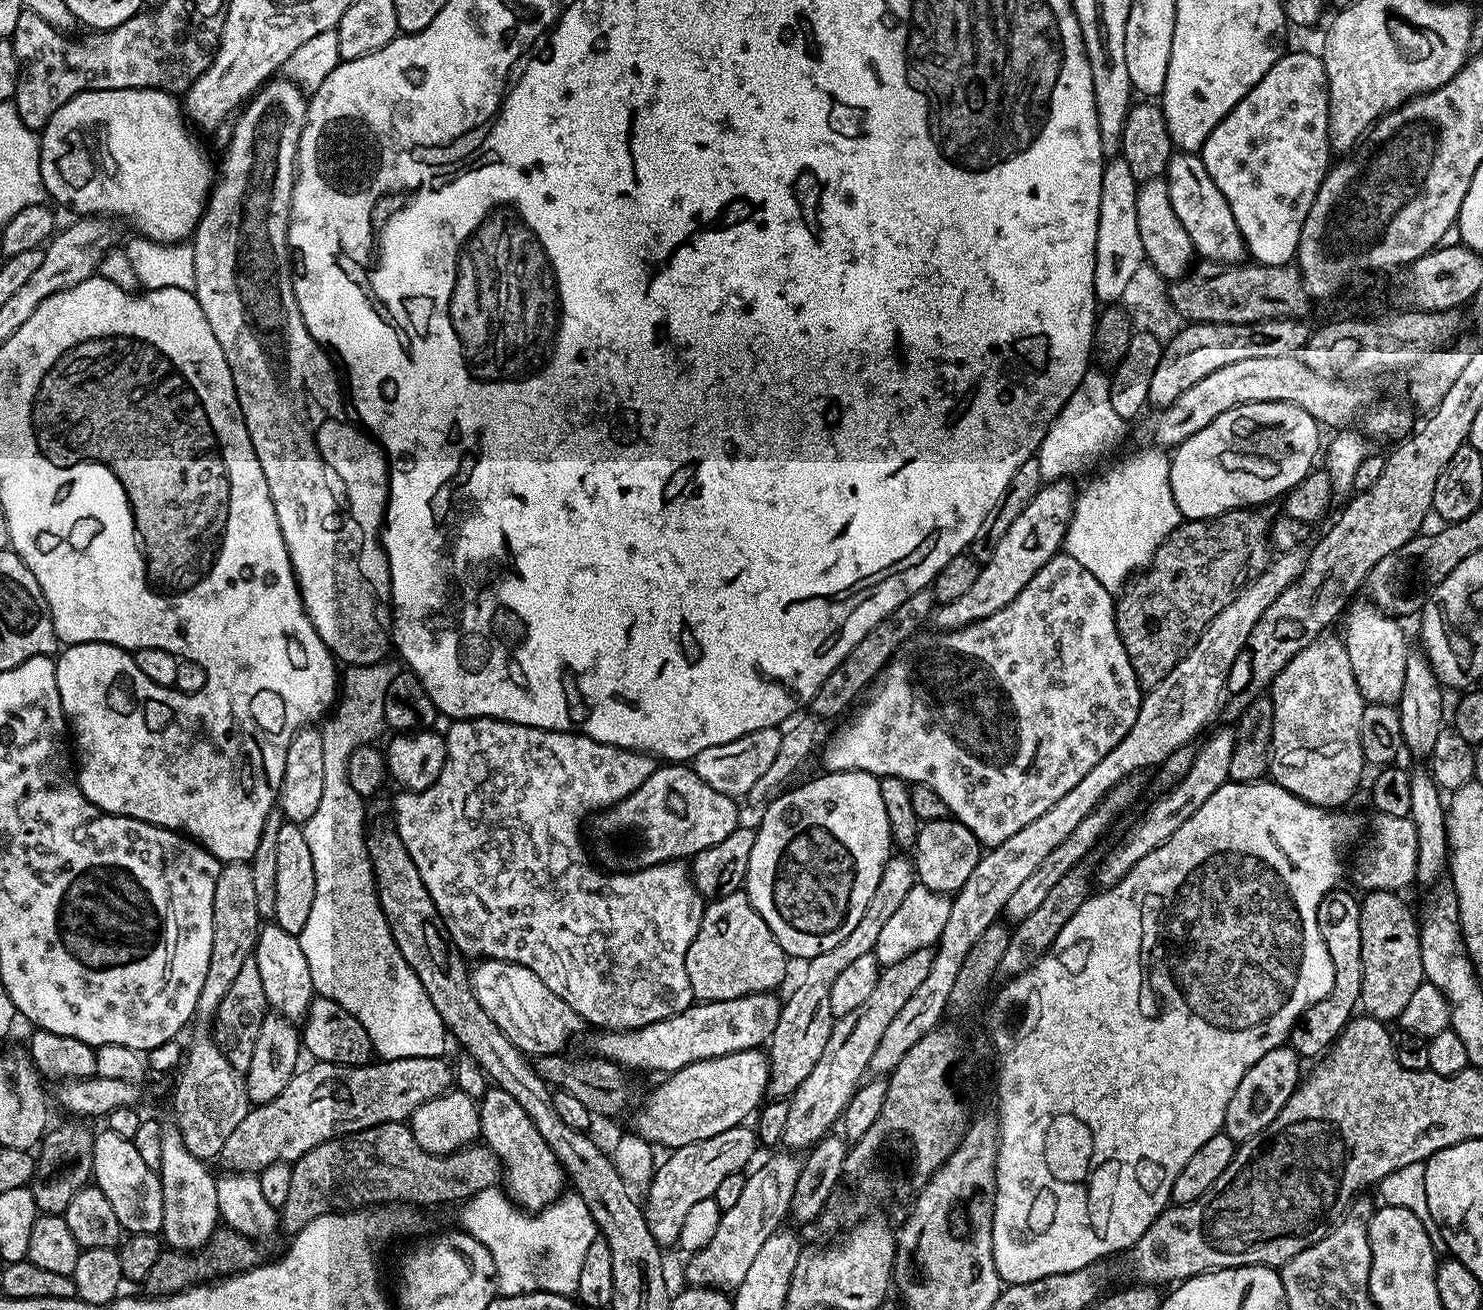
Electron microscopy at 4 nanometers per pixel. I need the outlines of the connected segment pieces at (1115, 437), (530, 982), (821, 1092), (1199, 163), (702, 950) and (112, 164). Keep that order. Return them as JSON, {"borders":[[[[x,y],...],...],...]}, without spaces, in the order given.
{"borders":[[[[1089,370],[1082,382],[1070,394],[1066,406],[1054,418],[1046,438],[1042,438],[1040,451],[1035,457],[1041,467],[1044,482],[1063,480],[1071,477],[1071,472],[1080,472],[1091,456],[1108,452],[1124,436],[1126,421],[1121,418],[1110,402],[1110,376],[1107,371]]],[[[484,958],[475,964],[478,965],[473,965],[469,976],[479,1005],[520,1052],[532,1058],[563,1053],[568,1039],[586,1028],[586,1021],[569,1004],[562,1002],[534,970],[508,960]]],[[[931,947],[924,948],[915,950],[908,957],[902,958],[900,962],[887,965],[881,971],[878,986],[874,986],[870,998],[866,998],[866,1002],[862,1002],[862,1006],[858,1006],[858,1010],[850,1010],[850,1014],[839,1017],[833,1023],[830,1042],[826,1042],[814,1070],[810,1070],[810,1074],[806,1074],[806,1082],[802,1082],[802,1086],[798,1086],[798,1090],[794,1090],[794,1094],[790,1097],[790,1114],[786,1118],[786,1130],[782,1130],[782,1144],[785,1149],[811,1149],[813,1144],[823,1140],[835,1129],[832,1128],[835,1124],[837,1127],[838,1121],[843,1117],[845,1106],[850,1102],[850,1098],[865,1077],[869,1075],[870,1058],[874,1058],[874,1050],[878,1050],[878,1042],[882,1042],[882,1034],[886,1034],[890,1022],[894,1022],[894,1018],[898,1018],[898,1010],[902,1010],[902,1006],[906,1006],[906,1002],[910,1002],[910,998],[914,998],[914,990],[918,990],[918,986],[922,986],[922,982],[926,982],[926,974],[930,974],[932,969],[933,955]]],[[[1173,151],[1168,171],[1168,201],[1178,214],[1178,222],[1190,234],[1190,242],[1197,257],[1218,264],[1234,264],[1243,261],[1246,256],[1244,239],[1234,222],[1234,214],[1218,186],[1214,186],[1214,178],[1206,170],[1204,161],[1194,152]]],[[[747,891],[731,892],[725,896],[717,896],[704,909],[704,917],[700,923],[694,942],[690,942],[690,950],[686,950],[686,975],[690,977],[690,990],[697,1001],[729,1000],[742,998],[759,992],[772,992],[788,976],[790,957],[778,946],[772,937],[770,926],[754,910]]],[[[123,88],[122,90],[90,90],[70,98],[70,102],[63,104],[60,109],[46,122],[46,126],[39,133],[40,141],[40,173],[47,195],[64,208],[69,208],[80,218],[115,218],[117,221],[125,220],[136,227],[135,231],[147,240],[159,244],[179,244],[187,241],[195,233],[204,216],[204,209],[208,207],[208,198],[212,195],[214,187],[214,160],[207,156],[196,145],[192,137],[193,129],[186,119],[186,113],[181,101],[171,92],[159,92],[156,88]]]]}

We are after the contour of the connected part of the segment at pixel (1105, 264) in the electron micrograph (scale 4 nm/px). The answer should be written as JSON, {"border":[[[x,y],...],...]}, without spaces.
{"border":[[[1122,158],[1105,163],[1102,174],[1102,202],[1098,206],[1098,238],[1094,262],[1094,290],[1097,301],[1112,306],[1123,298],[1123,291],[1133,277],[1134,270],[1145,263],[1142,238],[1138,234],[1136,190],[1138,182],[1130,174],[1130,166]]]}

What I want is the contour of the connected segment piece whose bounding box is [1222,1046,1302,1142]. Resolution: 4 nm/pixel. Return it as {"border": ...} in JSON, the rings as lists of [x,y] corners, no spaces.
{"border":[[[1281,1046],[1270,1050],[1270,1054],[1262,1054],[1250,1070],[1238,1082],[1238,1090],[1234,1090],[1234,1098],[1230,1098],[1230,1106],[1226,1106],[1226,1118],[1223,1131],[1231,1140],[1243,1142],[1254,1134],[1266,1130],[1274,1118],[1278,1118],[1280,1111],[1286,1106],[1290,1094],[1298,1087],[1302,1079],[1300,1072],[1302,1057],[1290,1046]]]}

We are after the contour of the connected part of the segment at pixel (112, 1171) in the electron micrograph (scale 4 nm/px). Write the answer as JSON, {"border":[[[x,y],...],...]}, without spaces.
{"border":[[[105,1127],[101,1132],[97,1131],[92,1138],[92,1180],[95,1187],[106,1194],[110,1206],[114,1206],[114,1214],[118,1217],[121,1229],[125,1233],[156,1234],[162,1226],[162,1182],[157,1169],[146,1166],[146,1161],[138,1155],[138,1146],[134,1146],[132,1140],[122,1138],[114,1134],[114,1130]]]}

